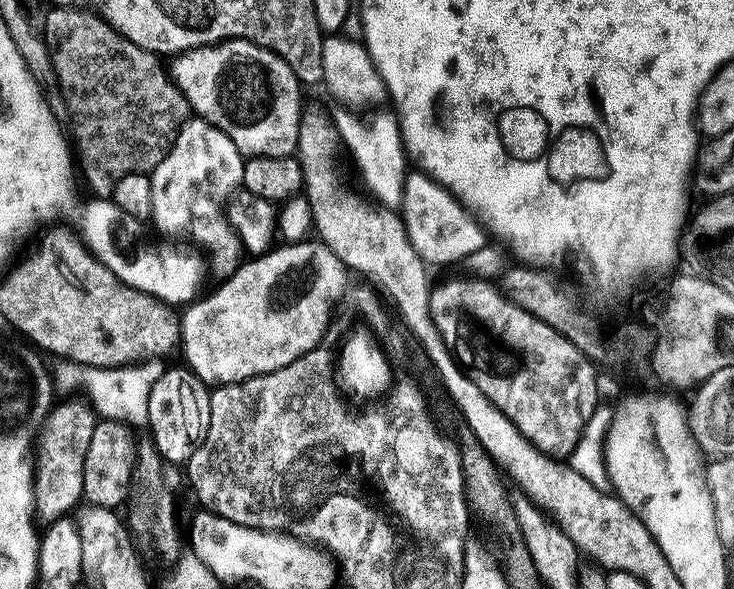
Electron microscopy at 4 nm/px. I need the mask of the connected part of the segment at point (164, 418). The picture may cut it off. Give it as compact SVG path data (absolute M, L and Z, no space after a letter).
M187 366L165 367L163 374L154 382L149 394L149 422L151 439L156 451L170 465L183 465L200 447L210 426L210 388L199 380Z

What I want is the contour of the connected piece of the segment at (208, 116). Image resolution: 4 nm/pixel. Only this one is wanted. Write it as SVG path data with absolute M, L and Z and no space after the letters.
M221 40L219 44L205 44L203 48L191 48L188 52L181 52L175 57L176 60L170 66L170 75L176 82L177 88L181 94L188 99L189 109L199 119L204 120L208 124L213 124L218 130L222 130L234 142L234 146L240 151L241 156L251 158L253 156L269 156L270 158L278 158L279 156L290 156L297 151L300 132L300 113L302 111L302 103L300 104L300 91L302 85L300 79L294 74L294 70L290 70L290 66L280 56L276 56L270 50L260 48L256 44L250 43L249 40Z

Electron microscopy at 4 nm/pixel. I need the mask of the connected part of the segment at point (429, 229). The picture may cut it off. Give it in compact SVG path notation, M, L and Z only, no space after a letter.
M419 170L405 175L404 187L400 189L398 211L400 219L404 221L410 246L425 265L459 265L467 256L474 254L474 250L485 247L486 232L476 217L441 184Z

